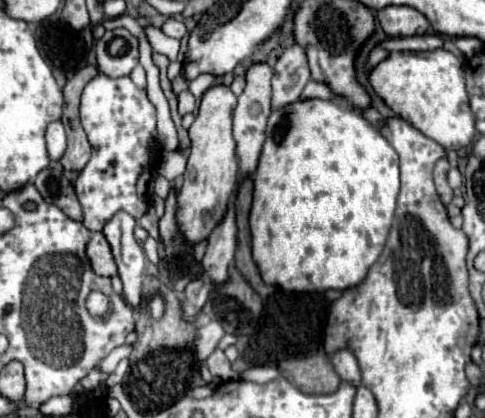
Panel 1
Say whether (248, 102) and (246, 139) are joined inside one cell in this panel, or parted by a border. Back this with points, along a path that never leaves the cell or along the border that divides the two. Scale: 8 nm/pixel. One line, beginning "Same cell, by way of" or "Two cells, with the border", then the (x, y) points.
Same cell, by way of (238, 135)

